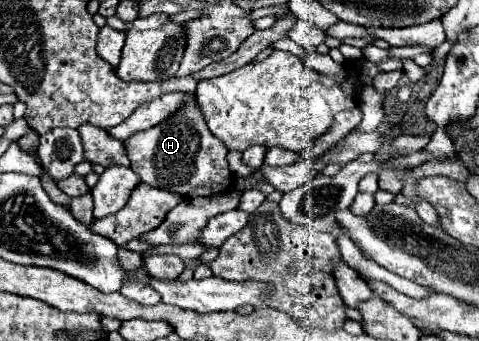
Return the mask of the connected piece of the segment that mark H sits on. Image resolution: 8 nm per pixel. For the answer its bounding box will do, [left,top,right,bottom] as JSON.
[125,103,231,199]

